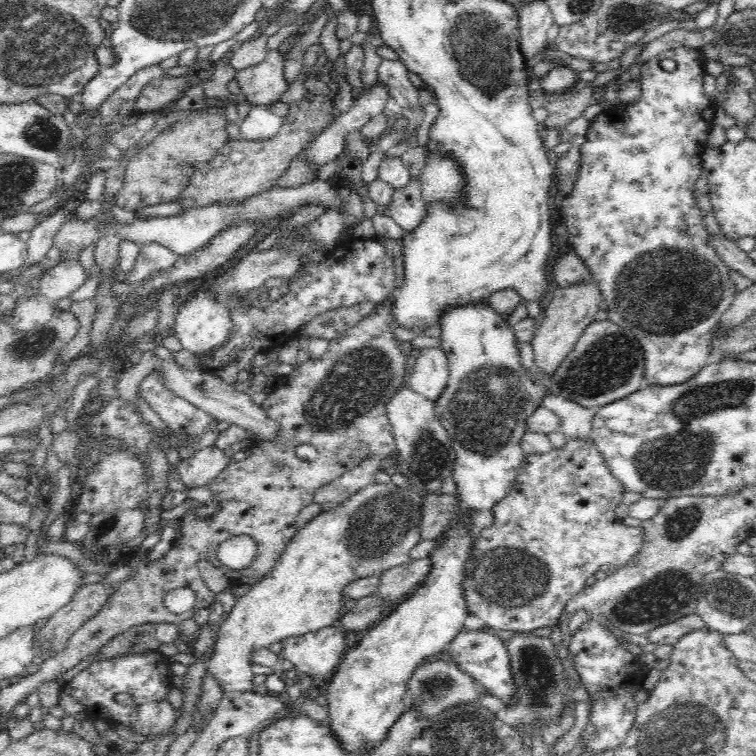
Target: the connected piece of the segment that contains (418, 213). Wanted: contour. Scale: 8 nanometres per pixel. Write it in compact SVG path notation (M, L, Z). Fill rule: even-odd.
M412 178L408 187L395 190L392 200L388 205L389 216L407 234L414 230L426 216L426 205L422 203L422 190L420 181Z

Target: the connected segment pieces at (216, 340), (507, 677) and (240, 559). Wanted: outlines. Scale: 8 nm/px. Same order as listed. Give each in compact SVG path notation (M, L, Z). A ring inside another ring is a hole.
M209 290L198 291L191 301L183 303L175 316L175 336L183 348L192 354L210 351L214 346L222 344L231 334L233 328L232 317L228 304L217 300L209 294Z
M484 627L479 630L464 628L447 646L446 654L452 658L452 661L458 663L463 672L474 678L476 683L486 687L490 694L502 698L506 705L513 701L516 685L514 685L514 677L512 677L510 654L504 642L496 637L496 634L492 634L490 628Z
M238 535L222 542L217 550L217 557L224 566L242 570L254 560L257 546L254 539L248 535Z

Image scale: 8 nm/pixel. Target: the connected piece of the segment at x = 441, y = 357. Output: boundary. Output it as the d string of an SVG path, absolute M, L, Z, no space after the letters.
M440 346L424 348L406 384L430 401L438 401L449 379L449 360Z

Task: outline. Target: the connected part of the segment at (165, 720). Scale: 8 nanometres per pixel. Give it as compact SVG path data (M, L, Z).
M165 699L140 705L137 709L138 720L130 729L143 736L160 736L168 732L177 719L176 709Z

